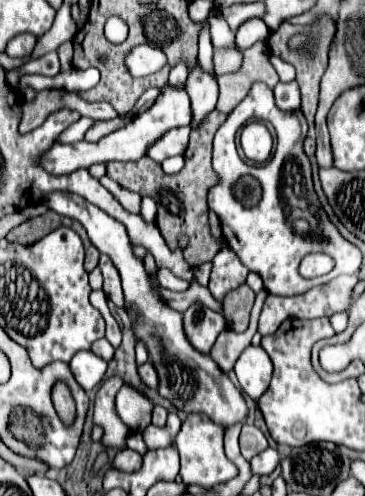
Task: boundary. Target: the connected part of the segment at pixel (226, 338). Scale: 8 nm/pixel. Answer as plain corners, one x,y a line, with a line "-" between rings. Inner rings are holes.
265,289
255,297
255,305
253,305
251,310
249,327
245,332
235,333
235,331
225,329
225,331
219,333
219,337
217,337
217,341
215,341
215,345
213,345
213,349
211,349
209,355
211,355
211,359
215,359
215,363
225,373
229,373
233,369
233,365
235,365
233,361
241,355
243,347
247,347
252,342
252,338
257,332
258,320
265,297
267,297
-
221,343
223,343
223,349
221,349
-
225,361
229,361
229,363
225,363

